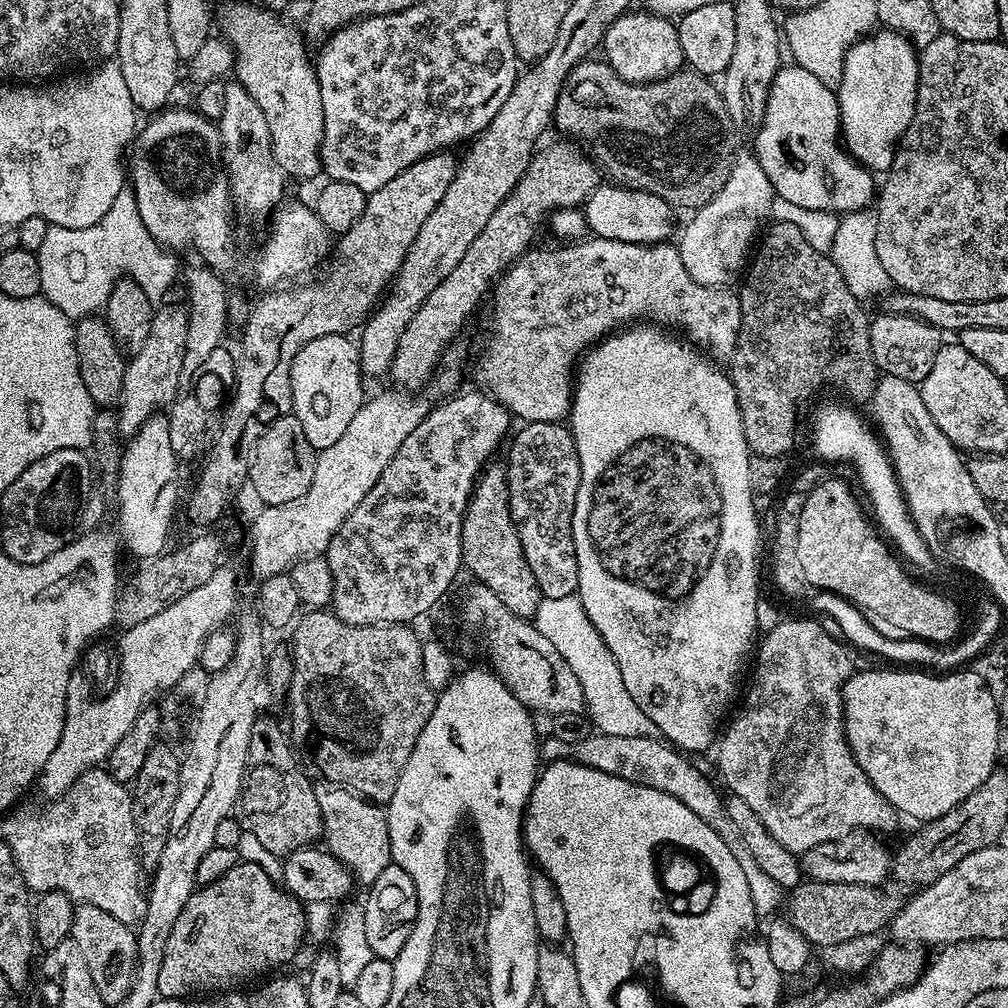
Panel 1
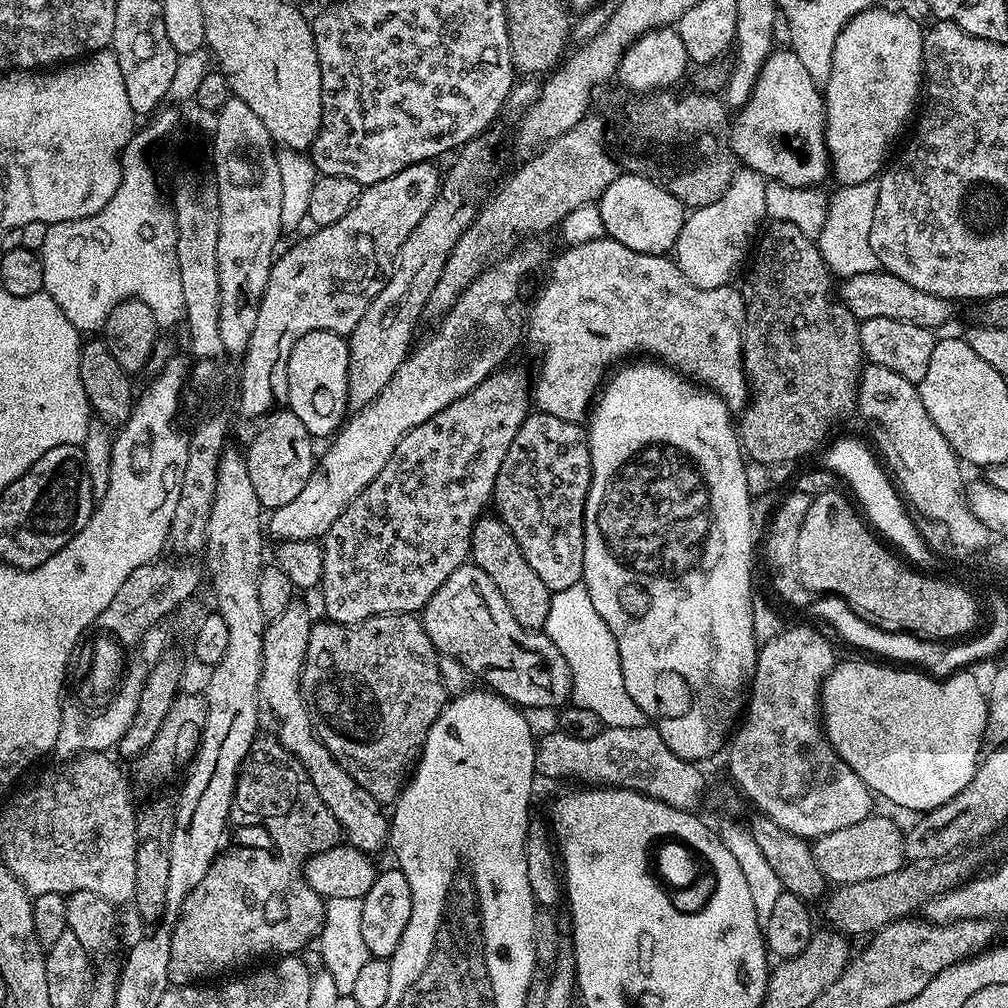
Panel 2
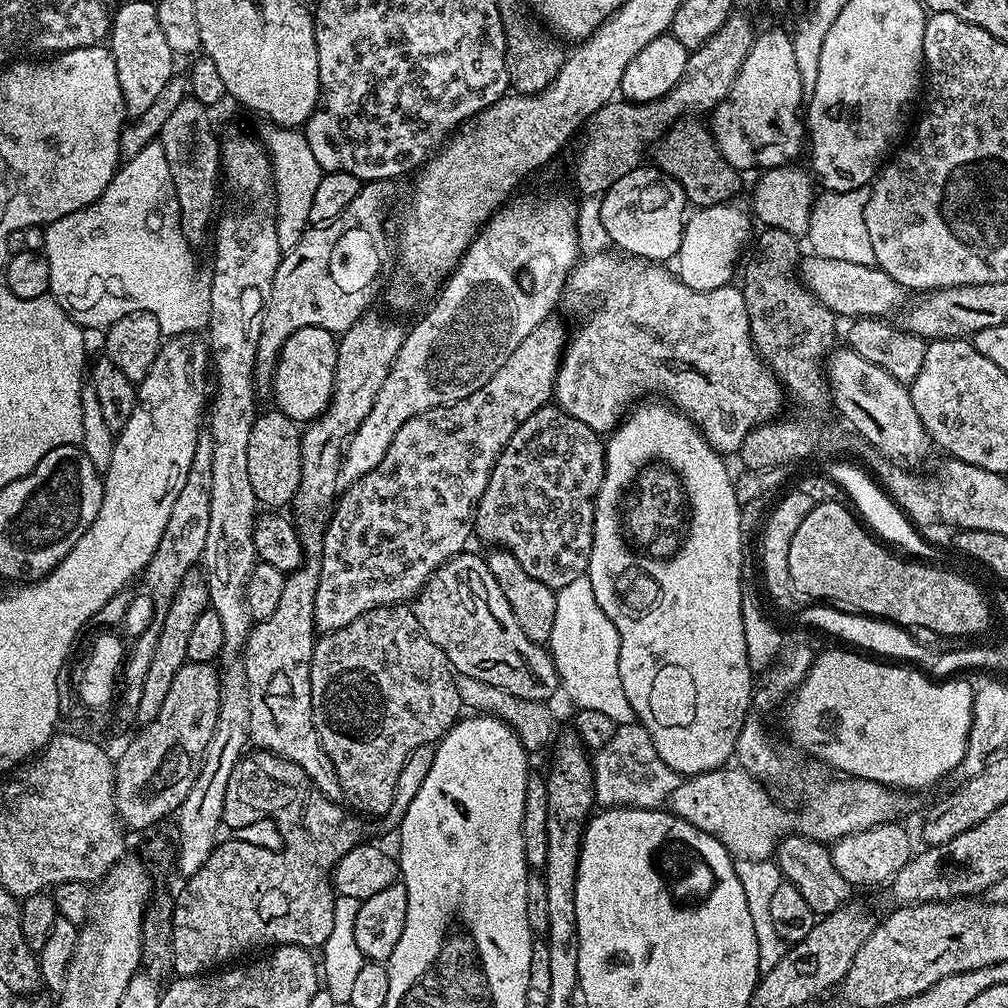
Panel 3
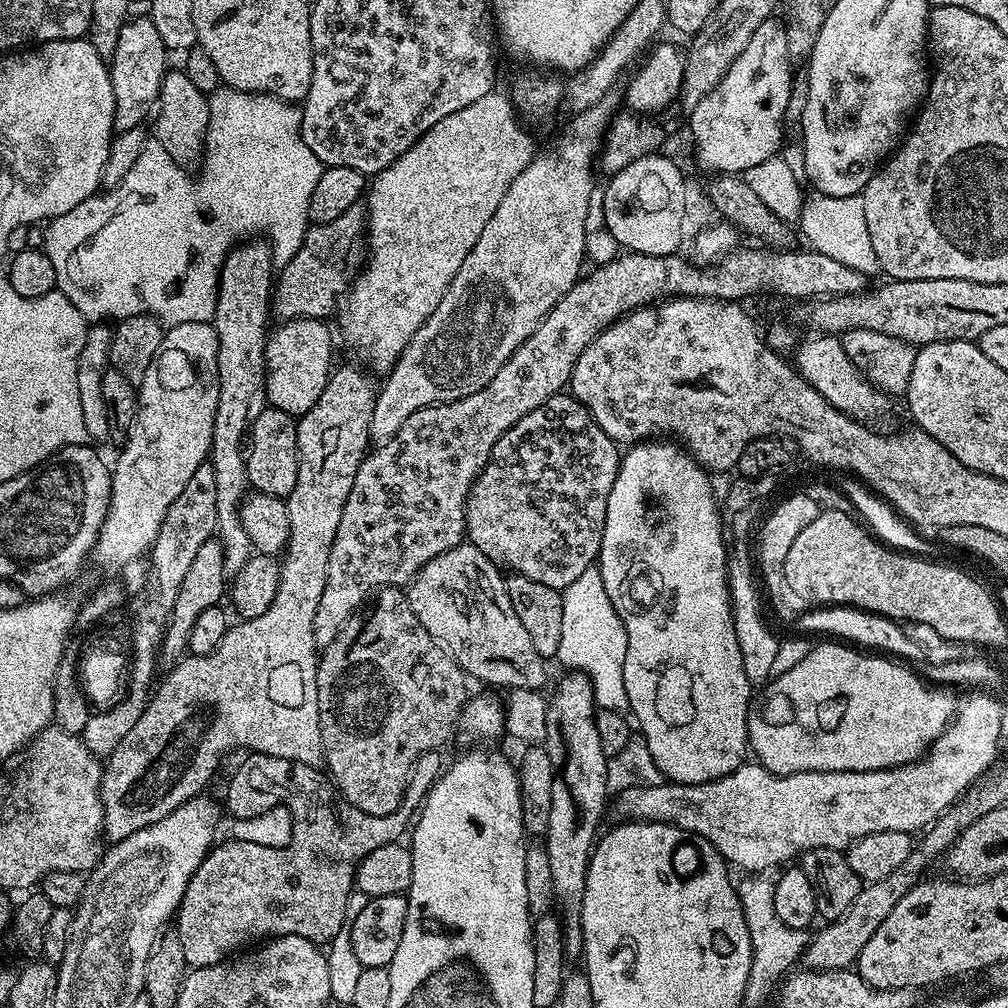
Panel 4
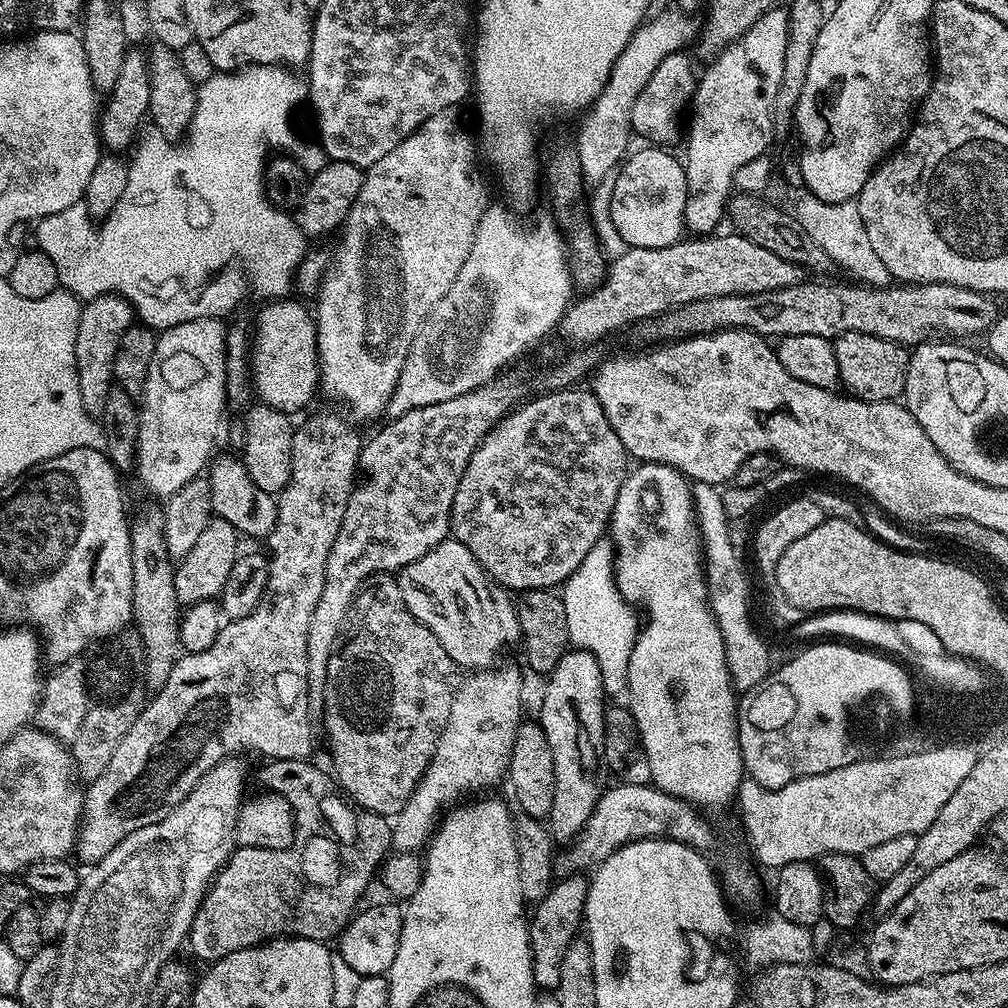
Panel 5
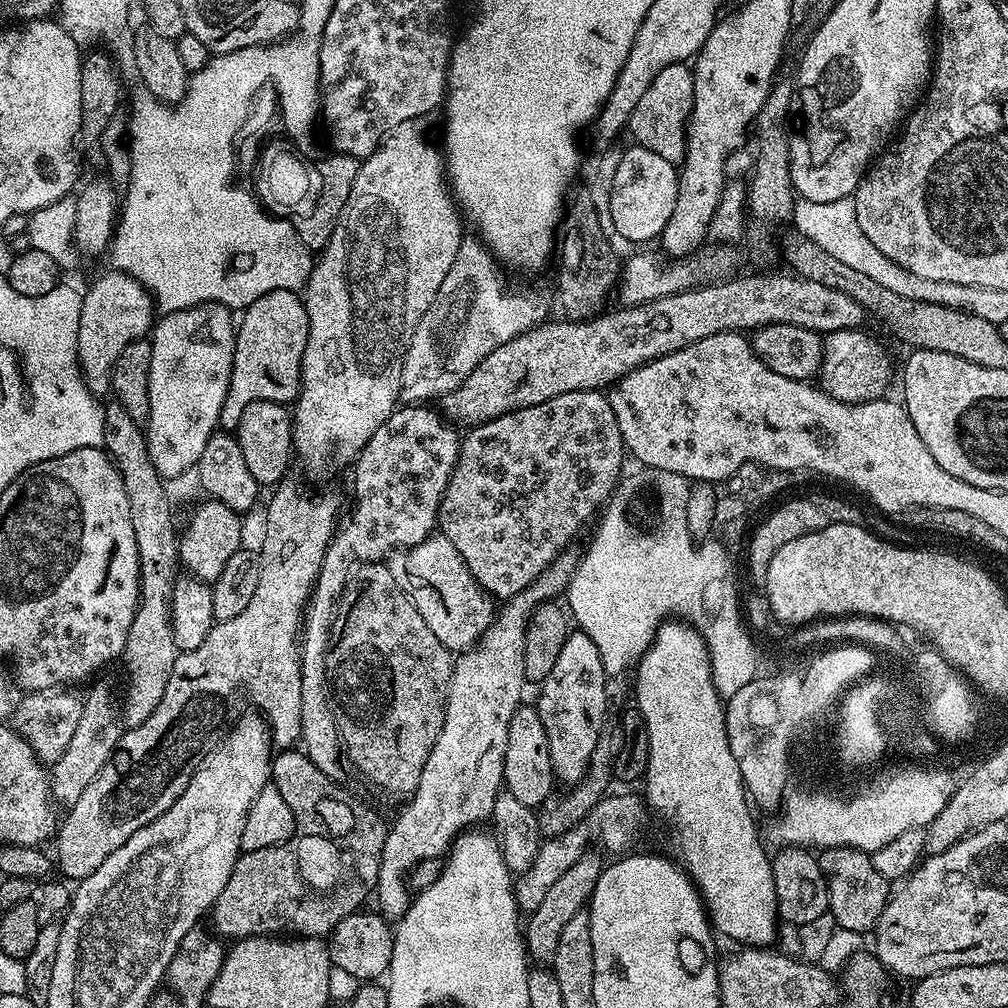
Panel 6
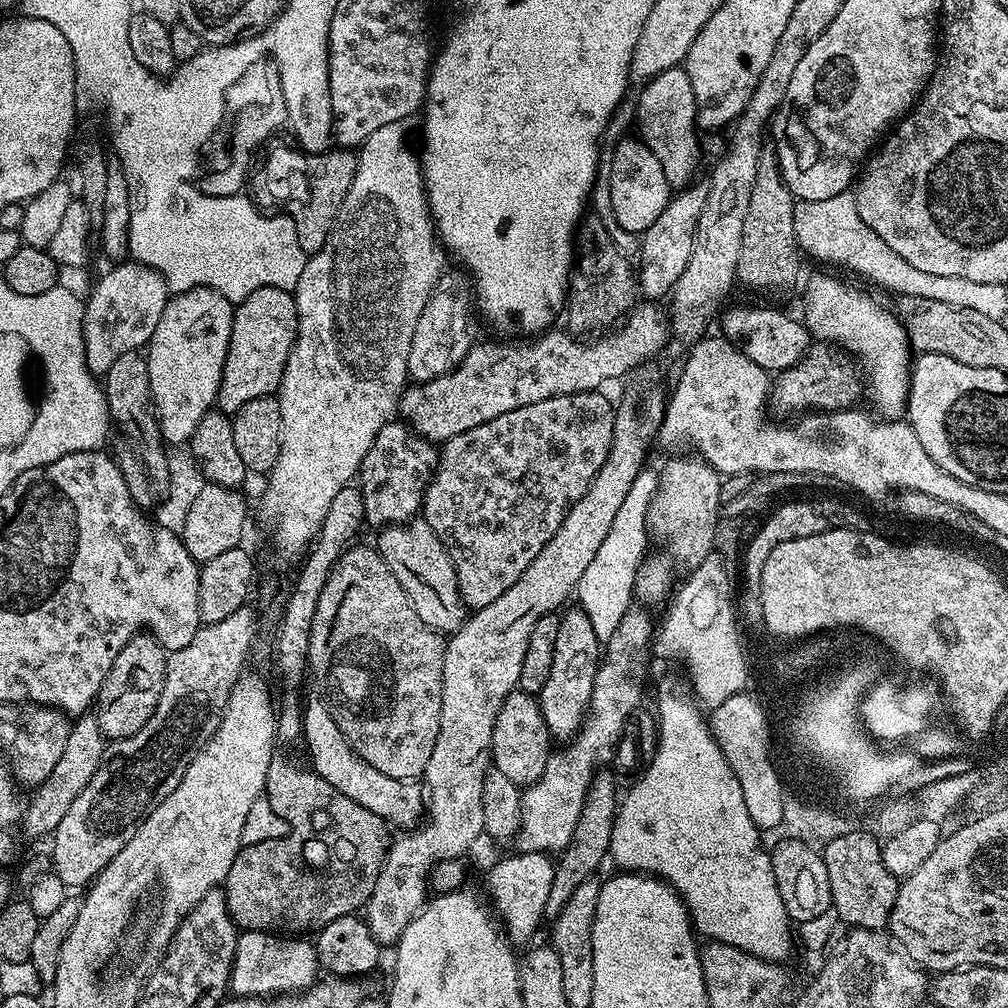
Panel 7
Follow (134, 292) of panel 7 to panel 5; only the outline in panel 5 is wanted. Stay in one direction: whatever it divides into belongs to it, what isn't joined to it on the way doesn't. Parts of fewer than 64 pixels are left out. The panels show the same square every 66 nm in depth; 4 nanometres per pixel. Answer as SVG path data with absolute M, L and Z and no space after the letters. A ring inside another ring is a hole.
M99 296L87 301L80 309L78 338L74 346L74 358L78 370L78 391L82 394L82 406L92 416L99 416L106 410L106 394L113 388L112 367L120 349L122 338L134 324L134 309L123 296Z

